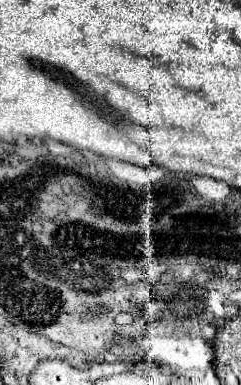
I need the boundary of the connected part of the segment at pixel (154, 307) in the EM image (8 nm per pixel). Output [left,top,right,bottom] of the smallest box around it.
[143,298,165,320]

